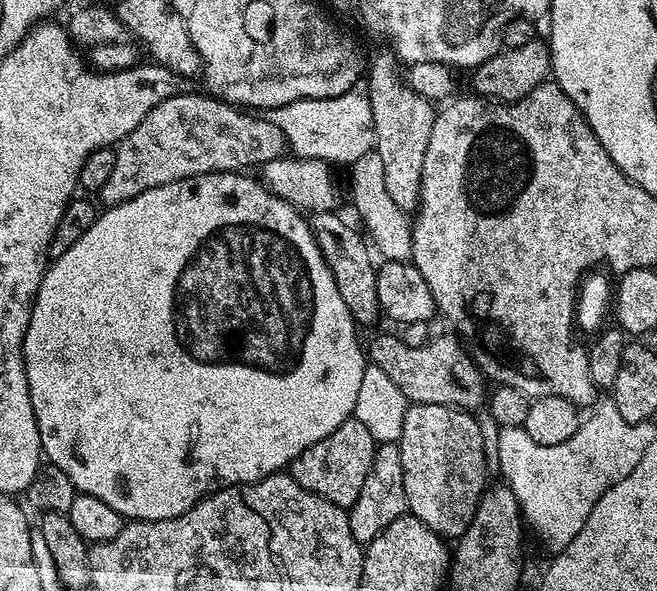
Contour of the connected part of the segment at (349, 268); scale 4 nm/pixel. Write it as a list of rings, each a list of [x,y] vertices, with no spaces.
[[[315,212],[308,221],[318,242],[318,250],[330,274],[334,274],[334,282],[338,286],[338,294],[342,294],[344,308],[352,312],[353,321],[357,325],[372,324],[382,316],[378,302],[377,265],[372,264],[372,256],[364,245],[365,237],[360,237],[355,228],[339,216],[336,212]]]

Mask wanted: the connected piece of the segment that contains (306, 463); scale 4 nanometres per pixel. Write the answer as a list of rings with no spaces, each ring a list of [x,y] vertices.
[[[349,418],[346,422],[342,422],[342,426],[338,426],[338,430],[334,430],[334,434],[326,434],[326,438],[322,438],[322,442],[314,442],[314,446],[302,450],[302,454],[298,454],[298,458],[292,460],[290,474],[294,478],[294,482],[298,482],[298,486],[347,510],[354,502],[358,502],[358,493],[362,491],[362,482],[366,482],[366,474],[370,474],[370,462],[374,462],[377,447],[370,430],[366,430],[366,426],[362,426],[362,422]]]

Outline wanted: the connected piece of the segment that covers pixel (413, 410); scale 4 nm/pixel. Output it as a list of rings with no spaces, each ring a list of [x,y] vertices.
[[[409,403],[406,410],[406,418],[402,422],[402,434],[399,438],[400,453],[402,454],[402,478],[406,485],[406,502],[408,503],[408,512],[413,516],[417,516],[423,524],[430,526],[430,530],[434,530],[441,538],[458,538],[470,526],[470,522],[474,518],[474,514],[480,505],[480,497],[486,491],[486,483],[484,479],[488,476],[488,460],[490,464],[490,456],[484,453],[484,432],[480,429],[480,424],[475,420],[471,411],[462,408],[451,408],[450,406],[438,406],[437,404],[413,404]]]

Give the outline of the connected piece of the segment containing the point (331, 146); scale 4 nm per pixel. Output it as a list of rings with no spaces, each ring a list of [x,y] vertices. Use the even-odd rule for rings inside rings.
[[[363,87],[352,88],[346,94],[334,98],[299,100],[286,106],[267,109],[266,118],[278,130],[282,130],[285,145],[295,155],[324,160],[333,166],[351,166],[374,148],[375,126],[370,110],[370,98]]]

